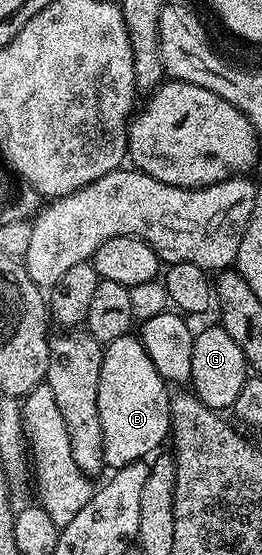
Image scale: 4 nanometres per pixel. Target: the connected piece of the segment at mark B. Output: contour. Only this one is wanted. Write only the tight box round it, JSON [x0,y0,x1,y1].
[97,334,172,470]

